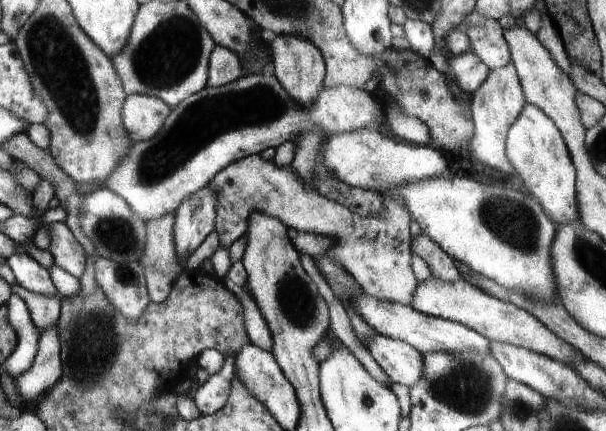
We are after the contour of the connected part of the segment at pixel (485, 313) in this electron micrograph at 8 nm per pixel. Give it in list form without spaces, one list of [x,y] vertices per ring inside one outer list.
[[[433,275],[428,277],[428,280],[419,283],[412,308],[430,316],[459,322],[480,333],[490,342],[497,340],[521,346],[567,365],[576,364],[576,359],[581,356],[575,347],[553,333],[527,310],[521,309],[511,302],[501,301],[501,298],[485,293],[477,285],[466,282],[463,278],[450,282]]]

